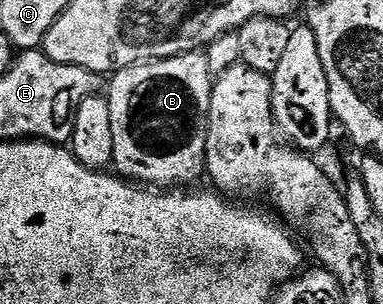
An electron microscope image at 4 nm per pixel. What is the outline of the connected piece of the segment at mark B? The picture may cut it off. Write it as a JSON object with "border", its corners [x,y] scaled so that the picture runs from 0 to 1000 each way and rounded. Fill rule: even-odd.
{"border":[[[530,171],[467,174],[460,188],[436,188],[420,201],[379,201],[360,214],[342,214],[290,243],[277,296],[277,316],[287,339],[287,408],[298,428],[298,523],[292,543],[311,579],[376,615],[405,615],[418,628],[449,628],[462,615],[491,615],[499,595],[535,579],[533,513],[538,510],[538,418],[543,414],[543,368],[548,365],[548,313],[554,309],[554,270],[559,243],[543,227],[543,191]]]}

